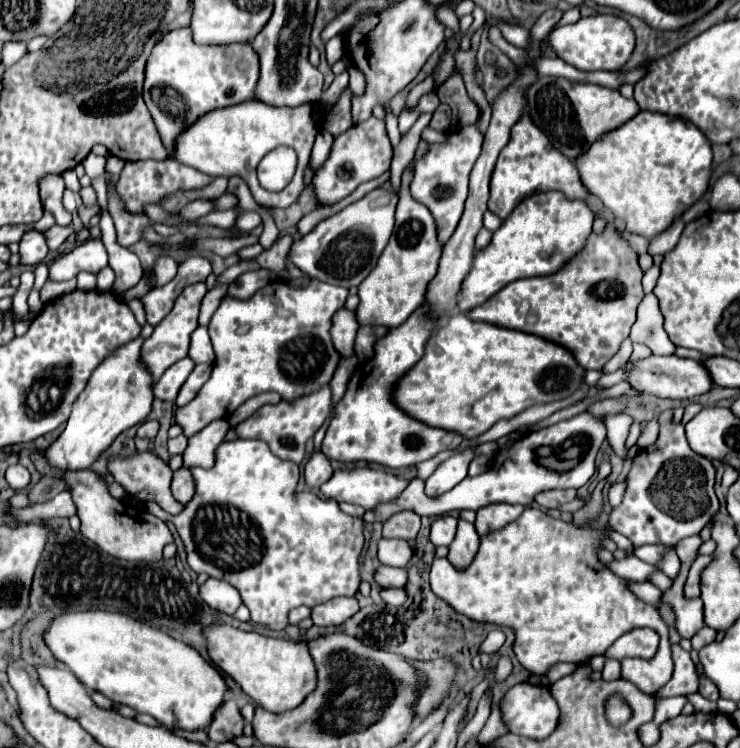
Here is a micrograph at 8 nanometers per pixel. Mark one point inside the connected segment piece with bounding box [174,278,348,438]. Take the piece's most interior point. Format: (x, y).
(283, 343)

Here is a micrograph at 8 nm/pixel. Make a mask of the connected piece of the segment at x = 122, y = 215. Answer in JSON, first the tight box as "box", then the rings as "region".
{"box":[105,173,150,248],"region":[[[109,173],[105,175],[108,192],[108,210],[112,214],[112,218],[114,218],[114,224],[116,224],[118,244],[128,248],[128,246],[132,246],[132,244],[136,244],[140,240],[142,228],[150,226],[150,220],[144,214],[130,214],[130,212],[126,212],[124,206],[122,206],[122,201],[114,190],[115,185],[108,183],[111,175]]]}

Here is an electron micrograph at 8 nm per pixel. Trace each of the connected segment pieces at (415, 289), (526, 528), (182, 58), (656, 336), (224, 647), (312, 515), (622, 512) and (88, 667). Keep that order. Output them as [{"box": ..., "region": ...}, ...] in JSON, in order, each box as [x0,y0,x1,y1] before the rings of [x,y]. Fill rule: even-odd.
[{"box":[356,166,442,326],"region":[[[410,166],[402,174],[400,202],[396,210],[396,226],[388,246],[384,248],[376,268],[358,286],[360,306],[356,310],[360,324],[370,326],[400,326],[406,318],[424,302],[430,280],[438,272],[438,260],[442,256],[442,242],[438,240],[436,220],[424,204],[418,204],[408,190]]]},{"box":[430,506,674,694],"region":[[[528,506],[518,520],[506,524],[500,530],[480,536],[478,552],[468,568],[456,570],[448,558],[434,558],[430,586],[432,592],[446,600],[456,612],[478,622],[510,626],[516,632],[516,658],[530,674],[546,674],[558,662],[584,664],[592,656],[604,654],[622,634],[644,626],[654,628],[660,634],[658,654],[652,660],[636,660],[638,664],[634,684],[644,694],[656,694],[656,690],[660,690],[674,672],[670,630],[656,606],[636,598],[628,590],[629,581],[610,574],[608,568],[596,558],[596,550],[602,548],[598,538],[604,538],[602,530],[582,530],[560,518],[552,518],[534,506]]]},{"box":[142,28,258,156],"region":[[[176,28],[154,44],[144,68],[142,96],[170,156],[178,132],[196,122],[200,114],[252,100],[258,76],[258,56],[248,42],[204,46],[192,40],[190,28]]]},{"box":[630,294,674,354],"region":[[[646,294],[638,308],[638,320],[632,326],[630,338],[634,342],[646,344],[652,354],[674,354],[674,344],[664,332],[664,318],[660,316],[658,300],[654,294]]]},{"box":[204,624,316,712],"region":[[[210,624],[204,628],[206,650],[212,662],[226,672],[244,694],[268,712],[286,712],[296,708],[314,688],[316,668],[308,656],[306,644],[244,632],[228,624]]]},{"box":[146,438,364,630],"region":[[[238,438],[238,440],[232,440],[232,442],[220,444],[214,468],[210,468],[210,470],[192,470],[192,474],[194,474],[194,480],[196,480],[196,496],[184,508],[184,512],[173,516],[162,510],[156,502],[146,502],[147,511],[165,522],[172,522],[176,526],[176,530],[178,530],[178,534],[180,534],[180,538],[182,538],[182,542],[186,546],[186,552],[188,552],[188,564],[190,564],[190,568],[196,574],[206,572],[210,578],[226,580],[228,584],[236,586],[236,590],[240,592],[244,604],[248,606],[248,610],[252,614],[252,622],[254,624],[262,624],[262,626],[266,626],[270,630],[284,630],[288,626],[288,612],[292,608],[298,608],[302,604],[314,608],[314,606],[324,604],[324,602],[328,602],[328,600],[332,600],[336,596],[356,596],[358,586],[360,586],[358,558],[360,558],[360,550],[364,548],[364,534],[362,534],[364,522],[362,522],[362,518],[354,518],[354,516],[344,514],[338,508],[336,500],[330,500],[330,498],[324,500],[322,496],[316,496],[314,492],[296,492],[294,488],[298,484],[298,464],[280,460],[278,456],[274,456],[270,452],[268,444],[262,442],[262,440],[240,440]]]},{"box":[608,410,720,546],"region":[[[664,410],[658,416],[658,424],[658,440],[634,456],[632,470],[626,476],[624,500],[608,518],[608,524],[630,538],[634,546],[674,546],[684,536],[698,534],[720,510],[720,502],[714,492],[716,468],[712,462],[692,452],[684,436],[684,424],[676,424],[672,420],[672,410]],[[652,494],[660,494],[660,508],[654,504]],[[668,520],[676,520],[676,528],[670,528]]]},{"box":[42,610,228,732],"region":[[[104,610],[58,614],[50,622],[42,638],[54,658],[66,664],[88,690],[102,692],[114,704],[124,704],[142,714],[150,714],[166,728],[182,728],[188,732],[200,728],[208,730],[208,724],[212,722],[212,712],[220,706],[220,700],[224,700],[224,692],[228,690],[218,670],[208,664],[194,648],[186,646],[180,640],[174,640],[162,630],[134,620],[128,614]]]}]

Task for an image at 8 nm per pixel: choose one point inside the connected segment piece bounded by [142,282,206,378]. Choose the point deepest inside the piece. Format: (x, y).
(169, 342)

